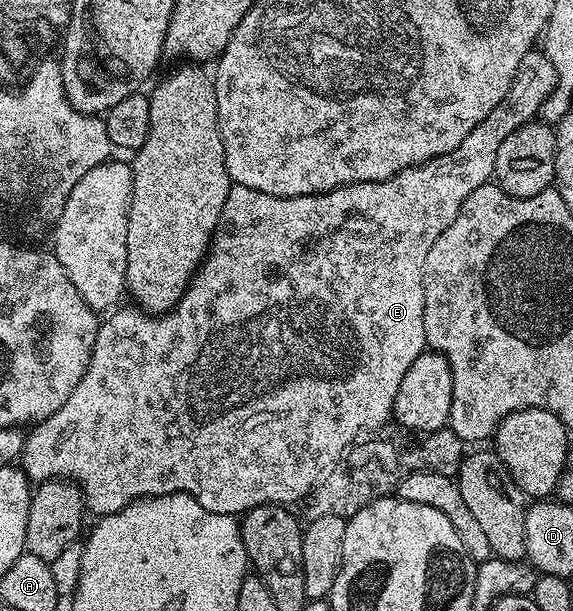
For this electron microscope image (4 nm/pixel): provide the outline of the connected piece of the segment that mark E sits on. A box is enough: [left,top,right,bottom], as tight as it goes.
[21,51,557,517]

